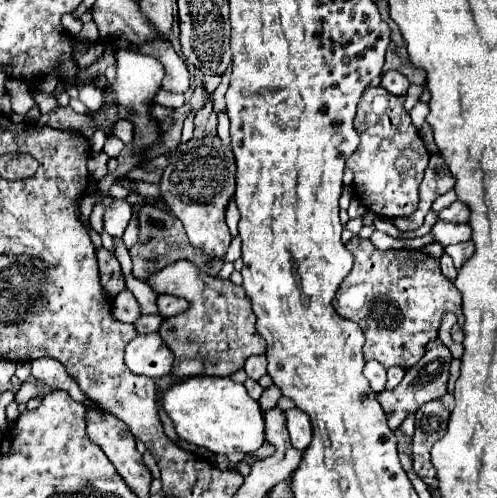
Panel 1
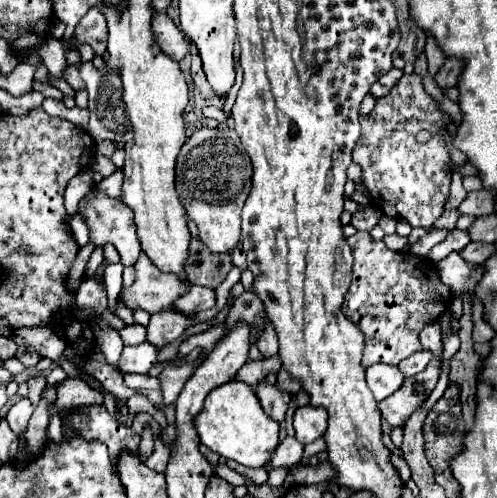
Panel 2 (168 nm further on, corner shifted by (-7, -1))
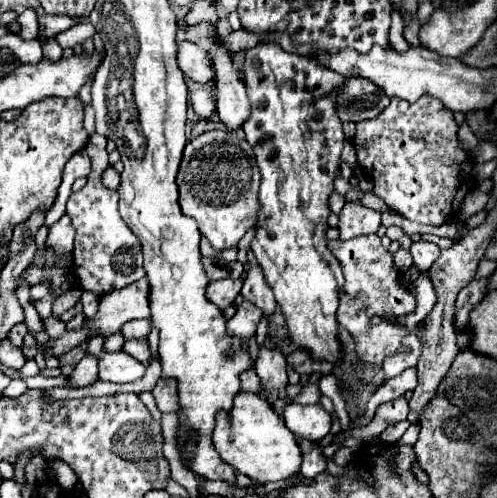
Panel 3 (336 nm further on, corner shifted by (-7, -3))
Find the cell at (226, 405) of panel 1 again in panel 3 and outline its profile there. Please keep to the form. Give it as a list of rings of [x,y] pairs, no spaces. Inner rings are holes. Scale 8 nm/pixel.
[[[240,391],[234,399],[232,411],[220,411],[220,415],[216,415],[212,443],[228,465],[254,481],[280,481],[300,471],[302,459],[294,433],[286,429],[282,417],[274,413],[270,401],[264,401],[256,393]]]

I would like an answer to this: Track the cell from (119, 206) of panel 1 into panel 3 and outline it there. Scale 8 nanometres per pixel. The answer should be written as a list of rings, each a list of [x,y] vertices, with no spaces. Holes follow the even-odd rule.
[[[92,135],[86,145],[86,153],[92,159],[92,173],[88,175],[88,183],[80,191],[70,195],[68,207],[66,207],[66,213],[72,219],[72,225],[76,229],[72,267],[82,289],[90,289],[100,295],[106,295],[112,289],[120,289],[142,279],[146,273],[142,269],[140,241],[128,229],[128,225],[120,219],[116,191],[110,191],[100,181],[102,171],[108,167],[106,137]]]

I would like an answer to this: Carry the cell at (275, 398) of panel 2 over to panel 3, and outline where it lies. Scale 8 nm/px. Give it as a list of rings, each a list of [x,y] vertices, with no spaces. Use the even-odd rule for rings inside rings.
[[[260,347],[260,355],[254,363],[254,369],[258,377],[262,379],[262,397],[266,397],[266,389],[284,389],[288,387],[288,375],[286,375],[286,361],[280,349],[266,349]]]

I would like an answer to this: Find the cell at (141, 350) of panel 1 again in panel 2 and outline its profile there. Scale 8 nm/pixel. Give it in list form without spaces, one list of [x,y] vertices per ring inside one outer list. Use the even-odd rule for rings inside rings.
[[[140,343],[134,347],[124,347],[122,355],[118,359],[116,369],[126,375],[126,373],[136,373],[136,375],[144,375],[150,371],[152,365],[156,365],[156,357],[158,357],[158,347],[150,345],[150,343]]]

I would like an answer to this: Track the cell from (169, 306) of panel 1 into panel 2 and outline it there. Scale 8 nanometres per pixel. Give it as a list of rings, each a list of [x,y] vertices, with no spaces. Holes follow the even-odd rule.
[[[192,285],[186,295],[182,295],[174,305],[180,305],[182,313],[196,313],[196,311],[206,311],[216,305],[216,293],[210,287],[200,287]]]

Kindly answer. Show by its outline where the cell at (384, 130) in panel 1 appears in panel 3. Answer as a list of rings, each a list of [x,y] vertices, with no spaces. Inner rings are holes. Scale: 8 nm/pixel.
[[[422,95],[416,103],[404,103],[404,99],[392,97],[390,105],[378,117],[356,123],[352,145],[356,147],[358,165],[374,183],[374,195],[378,195],[390,209],[404,215],[406,219],[438,227],[448,217],[458,213],[464,195],[474,187],[476,181],[470,157],[462,151],[456,133],[458,123],[454,121],[452,111],[448,111],[440,99]]]

